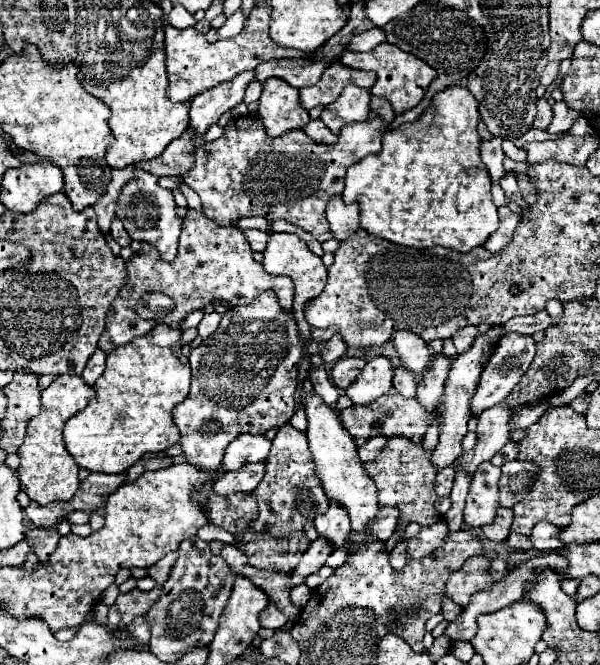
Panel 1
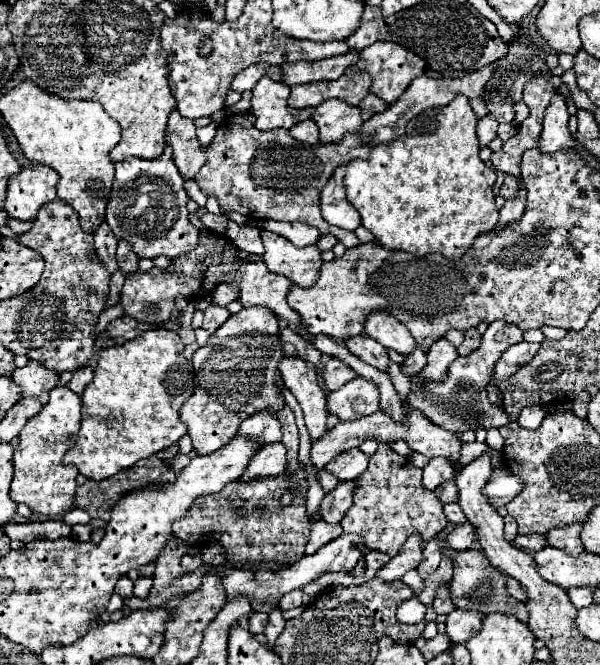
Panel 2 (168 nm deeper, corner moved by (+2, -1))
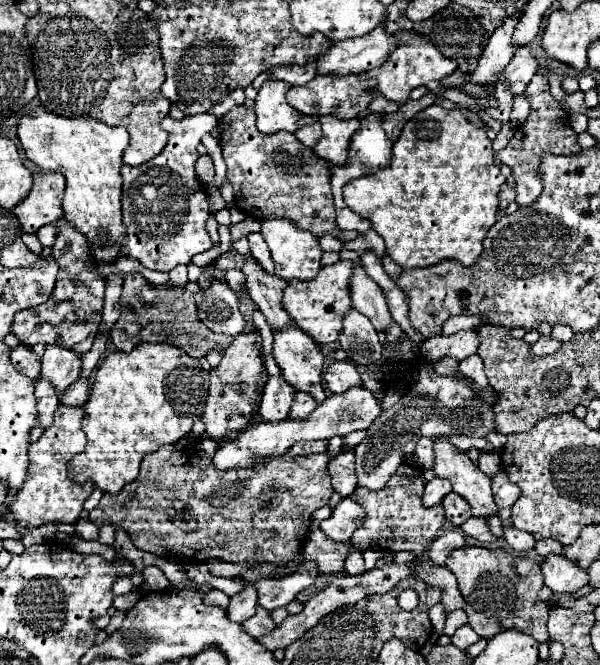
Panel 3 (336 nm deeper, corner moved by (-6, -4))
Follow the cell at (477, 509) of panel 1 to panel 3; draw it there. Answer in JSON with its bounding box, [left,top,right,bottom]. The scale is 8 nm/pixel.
[427,531,465,565]

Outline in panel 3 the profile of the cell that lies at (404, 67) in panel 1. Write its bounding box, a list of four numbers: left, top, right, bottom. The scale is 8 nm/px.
[367,33,457,103]

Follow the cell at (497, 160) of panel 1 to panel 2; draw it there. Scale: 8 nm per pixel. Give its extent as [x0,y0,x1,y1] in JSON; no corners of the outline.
[477,116,497,148]

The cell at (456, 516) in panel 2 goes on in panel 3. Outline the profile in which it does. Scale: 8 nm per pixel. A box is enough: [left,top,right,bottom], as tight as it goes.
[461,517,495,543]

